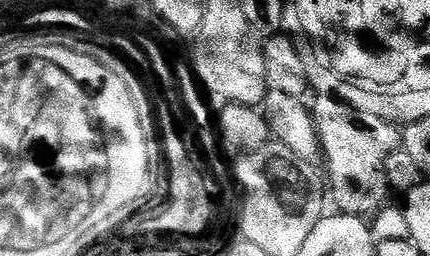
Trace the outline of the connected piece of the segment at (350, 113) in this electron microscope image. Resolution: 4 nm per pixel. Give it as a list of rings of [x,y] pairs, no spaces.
[[[329,96],[312,101],[311,111],[321,139],[323,165],[329,171],[327,192],[333,195],[333,204],[337,207],[334,209],[347,216],[362,218],[376,213],[386,203],[385,167],[391,154],[403,144],[398,125],[389,124],[383,118],[375,118],[375,114],[363,114],[348,102],[341,101],[340,104]]]

